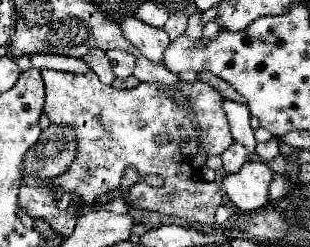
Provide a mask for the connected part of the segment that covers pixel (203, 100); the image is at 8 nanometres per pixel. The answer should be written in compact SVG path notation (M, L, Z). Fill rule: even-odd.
M45 69L41 73L47 89L43 113L55 125L69 125L77 139L77 155L71 167L51 183L55 199L71 193L73 199L77 197L87 205L95 205L99 197L119 191L125 169L135 167L141 177L161 177L163 187L151 187L145 179L139 179L127 189L127 205L181 217L189 223L215 223L215 211L223 201L221 189L215 181L203 181L201 173L193 169L191 161L183 155L183 145L195 141L199 153L211 157L221 155L233 143L219 91L201 81L181 81L179 87L169 87L171 93L183 93L187 99L185 105L179 105L175 97L163 93L157 83L139 83L133 89L113 89L111 85L101 83L93 71L77 75ZM157 135L167 135L169 143L157 145Z

